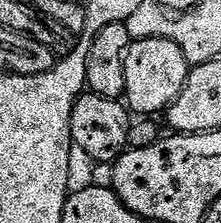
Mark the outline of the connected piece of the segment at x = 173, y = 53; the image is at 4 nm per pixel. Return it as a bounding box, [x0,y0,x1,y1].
[126,37,190,117]

